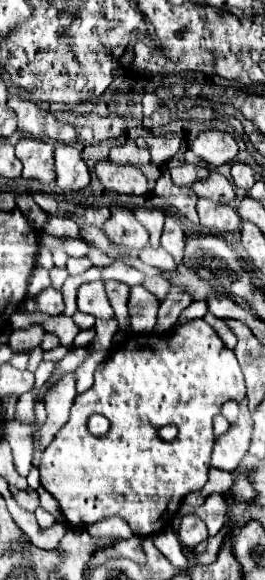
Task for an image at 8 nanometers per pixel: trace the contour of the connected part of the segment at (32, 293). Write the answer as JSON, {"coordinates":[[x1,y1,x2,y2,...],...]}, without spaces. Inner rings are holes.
{"coordinates":[[35,267,33,269,33,275,29,279,29,287,27,287,27,297,29,299,35,299,41,291,45,291,49,287,49,271,43,269,43,267]]}

